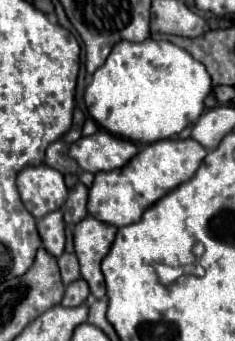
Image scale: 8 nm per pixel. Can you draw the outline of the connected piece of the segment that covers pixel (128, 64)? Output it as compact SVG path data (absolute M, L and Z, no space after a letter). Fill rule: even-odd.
M122 40L112 48L104 66L92 74L84 100L88 114L108 132L150 144L172 138L198 120L210 88L212 80L206 68L172 42Z

